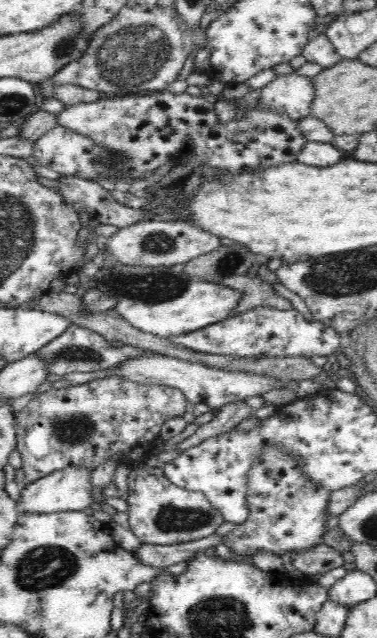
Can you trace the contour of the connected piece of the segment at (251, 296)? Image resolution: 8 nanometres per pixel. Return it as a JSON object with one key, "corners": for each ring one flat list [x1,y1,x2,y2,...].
{"corners":[[231,275,231,277,224,277,219,283,240,290,242,293,241,299,236,305,235,314,237,315,251,311,257,306,275,307,275,309,282,311,294,309,291,301,279,296,272,288,271,283,263,282,259,277,249,278,247,275]]}

